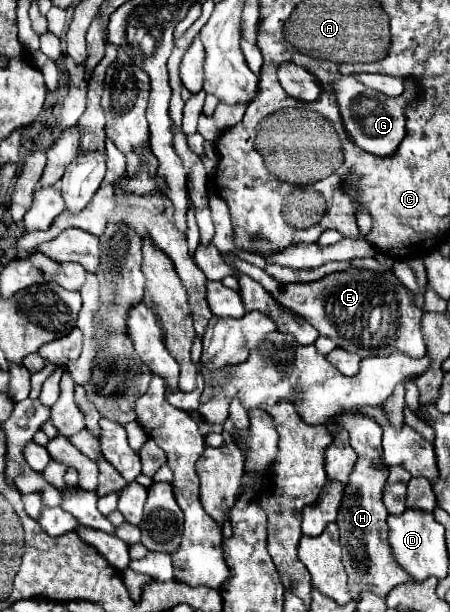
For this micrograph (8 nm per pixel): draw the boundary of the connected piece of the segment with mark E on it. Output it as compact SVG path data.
M230 254L230 258L234 258L234 266L238 266L242 274L260 282L284 308L308 318L320 336L330 336L338 348L360 354L362 358L390 354L394 350L416 358L426 354L426 344L420 332L422 310L414 306L414 294L392 272L348 268L308 284L282 284L262 268L242 262L236 254Z

